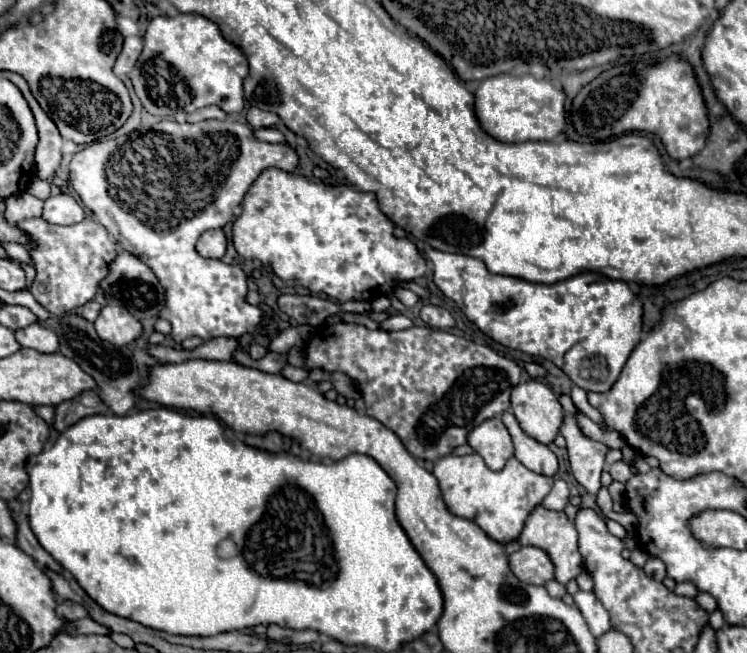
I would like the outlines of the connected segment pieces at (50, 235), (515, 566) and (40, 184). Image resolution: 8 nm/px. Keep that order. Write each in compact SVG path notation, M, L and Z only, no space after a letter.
M86 217L80 223L74 225L50 225L44 219L24 219L16 223L16 227L28 235L28 239L34 243L34 247L28 247L28 253L34 261L36 269L36 279L34 279L34 299L48 309L52 315L62 315L68 313L84 303L88 303L100 285L100 281L108 275L108 261L116 257L116 241L108 235L108 231L96 223L94 219Z
M532 545L510 555L510 569L520 581L530 585L544 585L546 581L554 579L554 563L550 561L548 553Z
M34 179L34 181L28 185L26 191L28 191L30 195L34 195L34 197L46 201L46 199L50 197L50 183L44 181L44 179Z

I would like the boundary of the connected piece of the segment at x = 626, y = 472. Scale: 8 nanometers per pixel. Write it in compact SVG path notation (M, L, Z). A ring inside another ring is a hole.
M618 461L618 463L608 465L608 473L612 475L614 481L620 481L620 483L626 483L632 477L632 471L630 471L628 463L624 463L624 461Z

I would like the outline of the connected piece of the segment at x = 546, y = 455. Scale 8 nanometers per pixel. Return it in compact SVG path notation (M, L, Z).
M510 411L502 413L502 421L512 437L512 443L514 443L514 457L522 465L526 465L528 469L532 469L540 475L554 475L558 471L556 455L548 449L548 445L538 443L536 439L526 435Z

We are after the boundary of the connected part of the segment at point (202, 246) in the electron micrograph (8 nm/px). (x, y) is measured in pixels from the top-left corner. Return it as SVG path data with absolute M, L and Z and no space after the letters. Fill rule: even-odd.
M210 229L206 233L200 235L198 243L196 243L196 251L202 257L210 257L210 259L222 259L226 253L226 235L222 229Z

